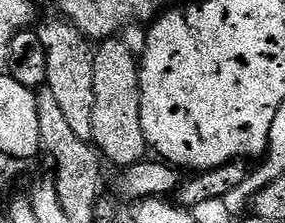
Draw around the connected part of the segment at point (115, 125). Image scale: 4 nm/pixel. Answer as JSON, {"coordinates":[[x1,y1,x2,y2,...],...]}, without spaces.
{"coordinates":[[112,37,102,40,95,47,95,68,93,69,93,137,90,142,93,144,96,151,104,160,107,159,111,163,116,163,116,168,122,169,125,167,132,167,135,163,144,162,148,158,149,148,147,145,147,138,145,137,145,129,141,129,141,89,139,88,139,65,137,62,137,55,130,51,125,44,122,43,122,38]]}

